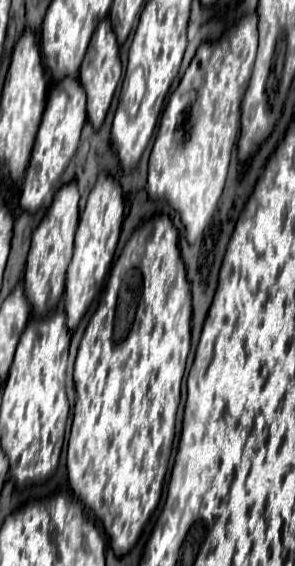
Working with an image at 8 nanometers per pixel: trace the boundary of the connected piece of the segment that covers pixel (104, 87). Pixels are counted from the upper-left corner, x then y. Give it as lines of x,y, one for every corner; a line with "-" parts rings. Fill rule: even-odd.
104,19
104,21
100,21
100,25
94,31
94,37
90,41
88,53
86,53
82,69
80,69
80,83
84,85
84,91
88,95
88,119
96,131
102,127
102,123
106,119
106,113
110,109
120,75
122,75
122,63
118,57
118,41
116,41
116,35
112,31
110,21

